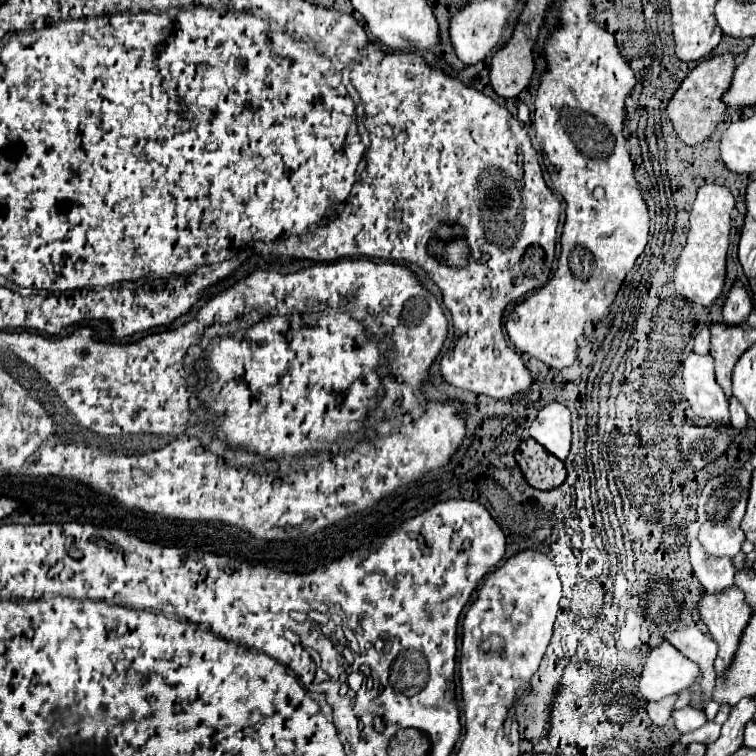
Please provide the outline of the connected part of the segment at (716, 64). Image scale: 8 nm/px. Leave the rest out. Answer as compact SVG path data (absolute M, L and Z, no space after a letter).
M732 54L706 58L696 68L692 68L692 72L688 72L688 76L682 80L678 90L672 94L672 98L666 106L666 114L672 122L678 138L684 144L694 146L694 144L704 142L716 130L716 126L726 120L728 108L722 106L722 92L726 92L726 88L730 88L734 68L736 68L736 62L734 62Z

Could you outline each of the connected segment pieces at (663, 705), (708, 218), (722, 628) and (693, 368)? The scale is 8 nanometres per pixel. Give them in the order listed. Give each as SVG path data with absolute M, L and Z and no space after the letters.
M666 696L658 702L648 702L646 704L646 712L650 716L650 720L656 724L656 726L664 726L670 718L670 712L672 712L672 704L674 704L674 696Z
M704 184L698 188L698 196L690 210L690 228L686 246L680 252L672 284L680 296L688 302L710 306L724 288L726 276L726 252L730 244L730 212L734 210L734 198L728 188L716 184Z
M734 584L730 588L726 588L724 592L718 592L718 594L708 594L704 592L700 596L700 600L696 602L696 608L698 608L698 616L700 620L708 626L714 642L718 644L718 656L716 656L716 662L714 662L714 668L716 672L722 676L730 664L730 658L734 656L734 648L738 646L738 636L742 636L742 628L746 628L750 616L752 616L752 608L748 606L742 590Z
M690 352L682 366L682 378L686 386L686 400L690 402L692 410L706 422L720 422L724 428L730 428L728 400L724 390L714 380L712 356Z

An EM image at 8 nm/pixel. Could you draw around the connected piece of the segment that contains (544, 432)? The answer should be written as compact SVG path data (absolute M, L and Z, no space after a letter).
M558 402L546 404L530 424L528 432L540 446L544 446L546 452L558 460L566 460L572 440L570 412L566 406Z

